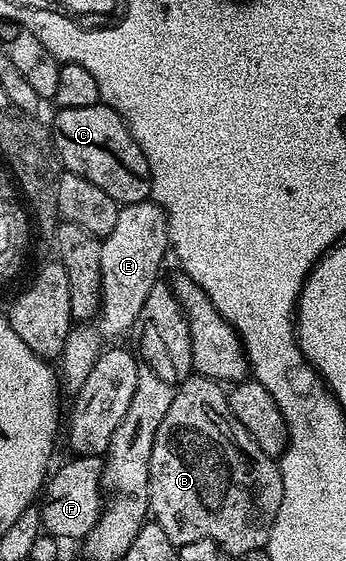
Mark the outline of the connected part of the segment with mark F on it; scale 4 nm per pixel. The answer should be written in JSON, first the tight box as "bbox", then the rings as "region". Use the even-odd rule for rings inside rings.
{"bbox":[38,456,105,541],"region":[[[75,456],[68,464],[50,473],[41,492],[41,503],[38,505],[39,522],[46,535],[60,541],[82,541],[93,530],[99,521],[105,503],[103,491],[103,460],[97,456]]]}

